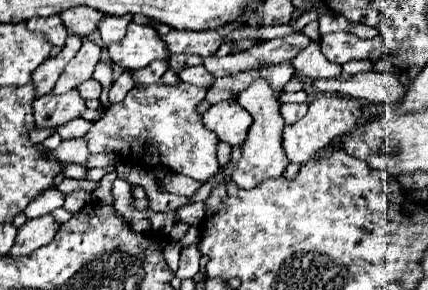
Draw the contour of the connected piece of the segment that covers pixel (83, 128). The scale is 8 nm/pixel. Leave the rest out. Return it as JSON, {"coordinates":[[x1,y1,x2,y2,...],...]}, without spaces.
{"coordinates":[[78,118,78,120,72,120,68,124,62,124,58,126,58,134,62,136,62,140,70,140,70,138,82,138,88,130,90,130,92,122,90,120,84,120,84,118]]}

